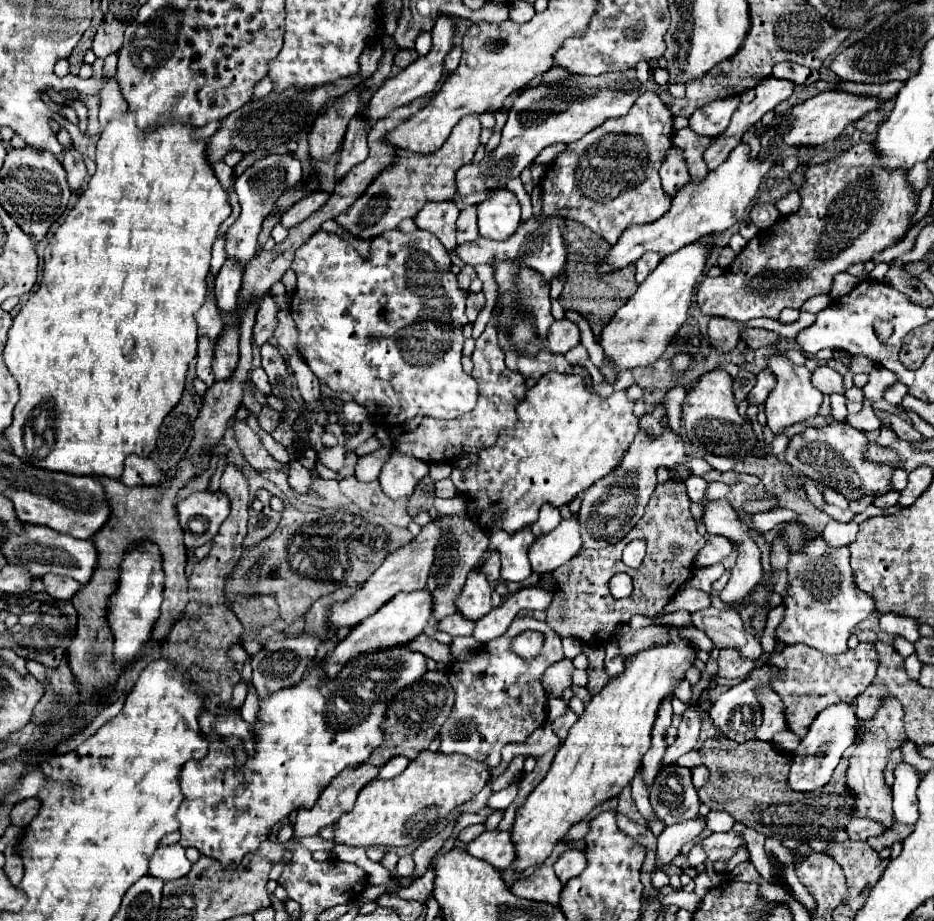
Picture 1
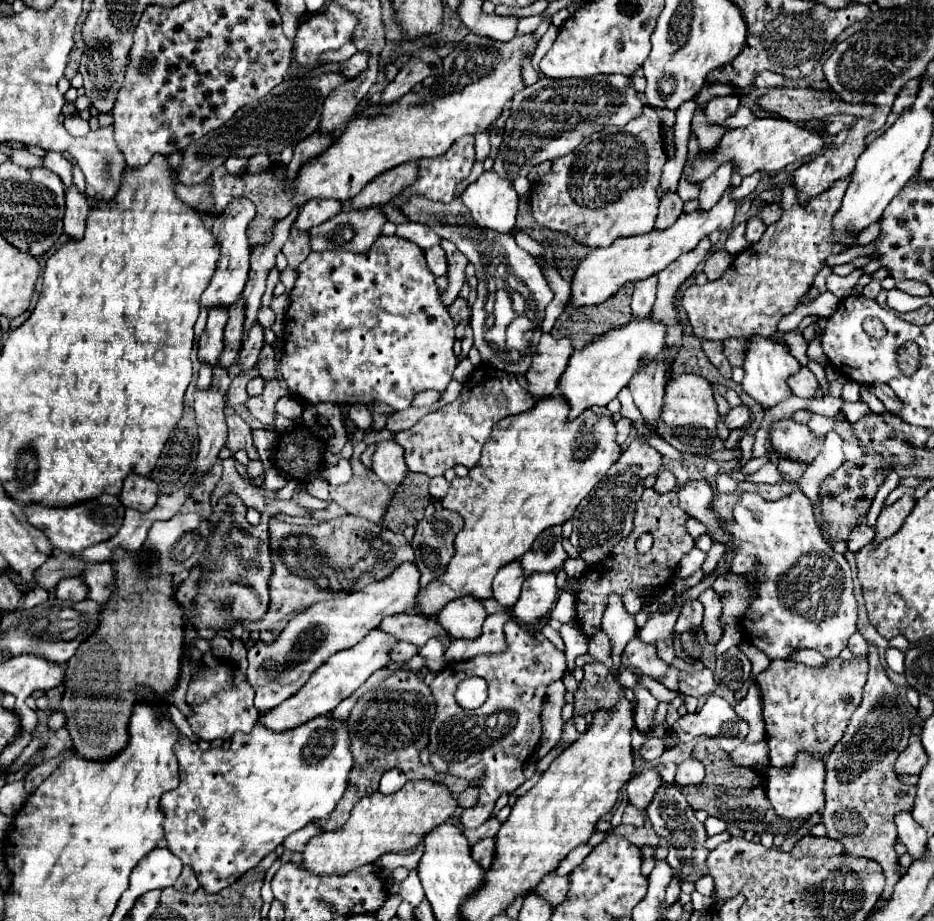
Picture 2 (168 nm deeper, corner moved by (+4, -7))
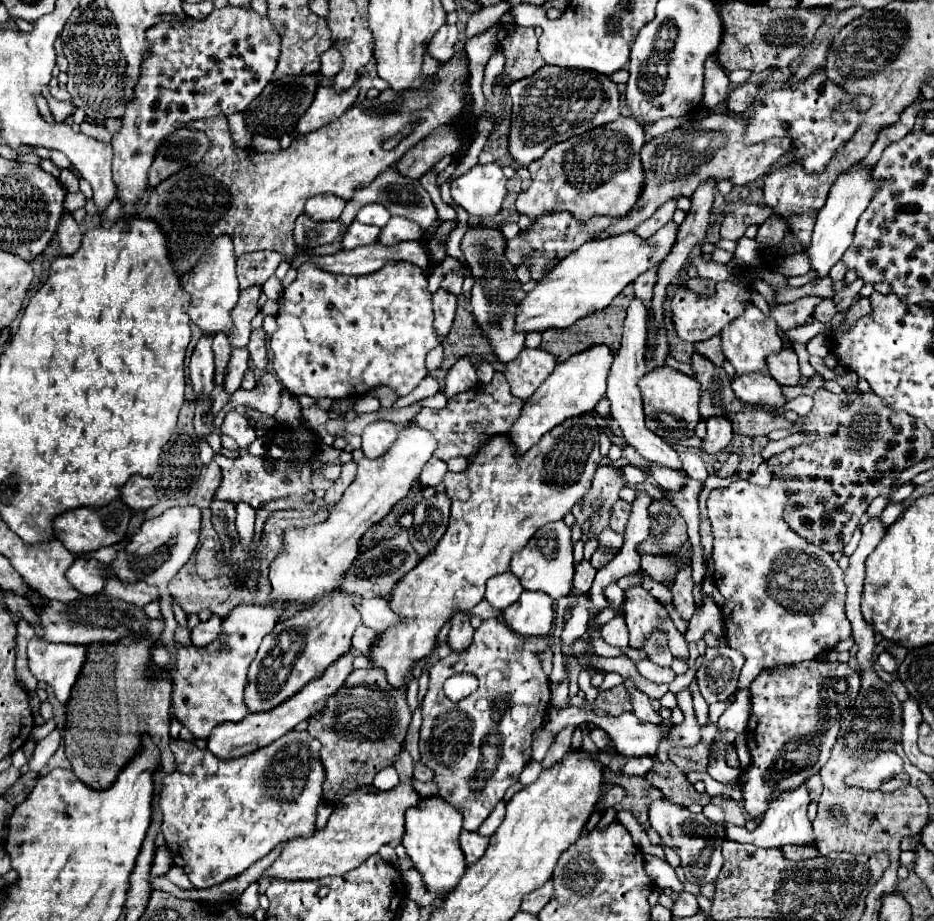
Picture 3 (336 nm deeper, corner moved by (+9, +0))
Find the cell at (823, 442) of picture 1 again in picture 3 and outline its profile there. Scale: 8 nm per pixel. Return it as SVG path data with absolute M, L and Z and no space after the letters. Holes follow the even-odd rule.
M741 374L731 380L735 396L747 404L765 404L767 408L783 406L781 386L765 374Z

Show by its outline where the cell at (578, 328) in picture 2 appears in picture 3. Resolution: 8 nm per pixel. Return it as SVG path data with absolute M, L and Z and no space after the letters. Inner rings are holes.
M611 308L591 314L591 318L581 318L575 326L567 330L547 330L541 340L541 350L551 352L557 362L565 362L571 354L587 350L597 344L611 346L619 350L623 336L623 316L617 316Z

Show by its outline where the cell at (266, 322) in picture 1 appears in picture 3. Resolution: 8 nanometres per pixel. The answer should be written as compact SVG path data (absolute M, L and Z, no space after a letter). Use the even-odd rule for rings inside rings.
M235 348L231 354L231 362L227 364L225 380L223 380L227 394L233 394L235 390L241 388L241 378L245 374L247 366L249 366L249 350L247 348Z

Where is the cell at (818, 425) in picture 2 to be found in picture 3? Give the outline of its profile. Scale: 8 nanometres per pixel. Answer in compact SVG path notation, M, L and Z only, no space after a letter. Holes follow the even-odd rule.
M781 476L773 478L773 482L769 486L755 486L749 484L747 480L735 480L731 482L727 488L715 488L709 492L707 498L707 512L709 512L709 520L713 526L713 536L715 536L715 548L713 548L713 580L717 590L725 596L725 604L721 606L721 614L723 614L723 624L725 624L725 640L731 648L739 650L745 656L745 666L739 674L739 688L749 688L751 682L763 672L763 670L773 670L775 666L787 666L787 664L797 664L797 662L807 662L807 660L815 660L819 654L829 652L835 648L837 642L851 638L851 624L845 616L845 584L843 584L843 570L837 566L837 562L831 558L831 554L827 554L825 550L821 550L819 546L807 544L801 536L797 536L783 520L783 508L787 504L787 494L783 492L787 480L783 480Z

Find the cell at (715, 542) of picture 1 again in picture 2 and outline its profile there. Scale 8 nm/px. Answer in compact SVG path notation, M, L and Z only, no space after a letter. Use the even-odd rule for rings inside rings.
M694 547L690 553L686 553L686 555L682 557L676 575L678 575L680 579L688 579L688 577L692 577L692 575L702 567L704 559L706 559L706 553L700 551L698 547Z

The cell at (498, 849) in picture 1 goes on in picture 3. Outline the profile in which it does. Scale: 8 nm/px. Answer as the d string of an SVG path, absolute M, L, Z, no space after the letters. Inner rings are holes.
M463 830L461 838L459 838L459 844L461 844L461 850L463 850L465 862L475 864L485 854L485 850L489 846L489 838L485 838L485 836L477 834L477 832Z

